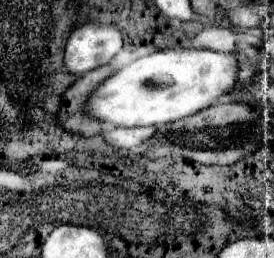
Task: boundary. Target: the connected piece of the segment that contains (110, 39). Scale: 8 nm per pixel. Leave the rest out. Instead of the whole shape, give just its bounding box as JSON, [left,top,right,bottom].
[64,22,122,74]

